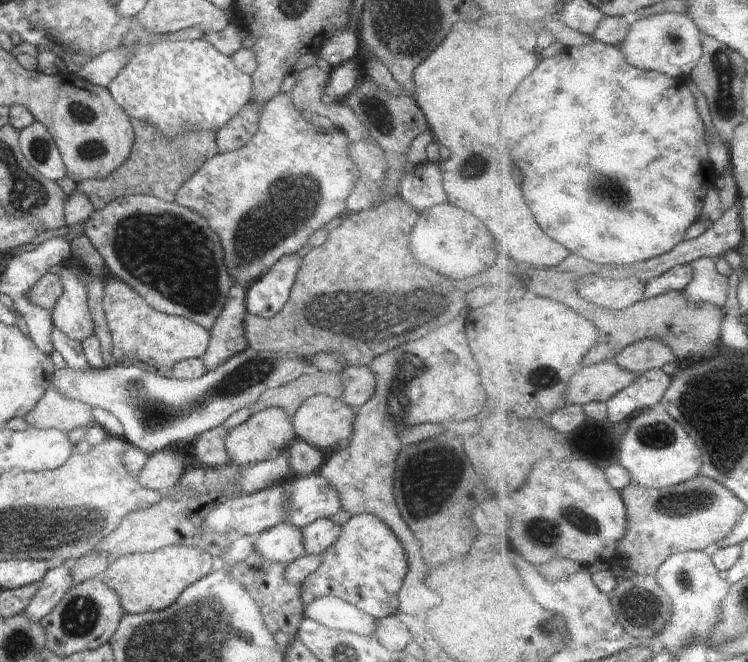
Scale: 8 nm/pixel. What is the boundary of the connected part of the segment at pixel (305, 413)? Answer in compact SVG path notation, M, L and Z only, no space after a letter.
M328 395L311 396L302 403L292 417L296 437L310 443L318 450L328 450L328 448L336 446L340 440L350 438L353 435L354 423L355 410L341 399L335 399Z

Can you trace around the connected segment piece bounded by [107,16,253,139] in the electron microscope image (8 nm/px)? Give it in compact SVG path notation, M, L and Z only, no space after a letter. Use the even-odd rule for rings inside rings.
M136 16L120 47L131 52L126 66L107 86L113 99L130 118L153 124L169 139L186 131L221 129L251 100L253 80L236 68L232 57L218 52L208 41L189 39L156 41L160 35L145 31Z

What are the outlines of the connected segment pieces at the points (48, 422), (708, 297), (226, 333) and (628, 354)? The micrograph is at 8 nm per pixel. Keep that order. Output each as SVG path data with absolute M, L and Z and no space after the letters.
M48 388L38 404L22 418L30 427L54 427L65 433L79 426L88 428L96 422L87 404L68 400L52 388Z
M708 257L695 260L694 280L684 291L696 304L710 303L725 308L731 298L731 277L719 271L717 261Z
M234 280L232 282L224 308L209 331L209 345L201 357L208 371L218 368L232 355L243 353L250 348L243 325L244 317L248 313L245 307L246 288Z
M646 339L642 343L636 343L622 351L616 363L622 368L637 374L661 369L672 362L680 363L674 354L672 347L658 339Z

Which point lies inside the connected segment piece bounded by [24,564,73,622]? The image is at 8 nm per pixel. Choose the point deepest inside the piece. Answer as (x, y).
(56, 581)

